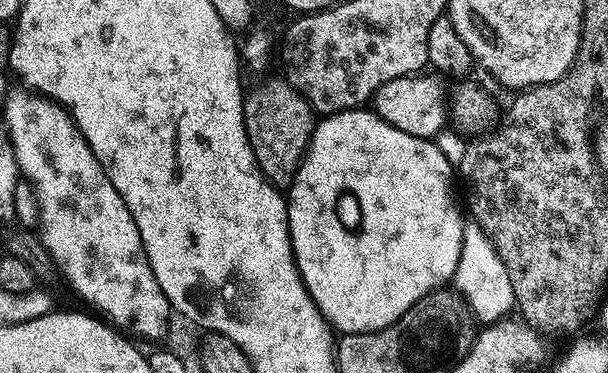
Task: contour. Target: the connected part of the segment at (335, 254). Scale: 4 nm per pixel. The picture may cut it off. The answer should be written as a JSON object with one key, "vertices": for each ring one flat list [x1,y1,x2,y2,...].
{"vertices":[[367,107,332,113,324,116,316,124,311,141,307,145,307,153,295,173,295,182,289,186,289,196,286,198,287,226,291,232,295,262,299,268,299,274,303,276,303,285,315,300,315,306,321,311,321,315,332,330,340,334,381,331,385,327,395,325,397,319,401,319,401,315,405,315,405,311,409,311,409,307,413,307,413,303,420,301,426,293,444,288,454,278,455,268,461,255,465,218,459,214,459,205,451,194,452,162,451,165,447,162,446,155,435,144,434,140,417,135,405,135,405,131,397,131,397,127,385,123]]}

